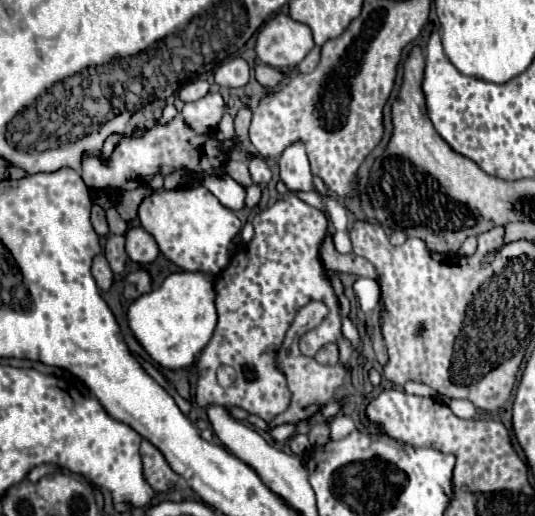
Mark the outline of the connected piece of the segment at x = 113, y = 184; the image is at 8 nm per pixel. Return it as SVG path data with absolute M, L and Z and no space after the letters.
M177 114L173 122L165 126L157 122L155 128L147 130L141 138L135 138L127 132L125 138L113 150L107 166L99 160L99 156L87 156L83 160L81 176L89 190L109 188L113 192L119 192L119 190L131 190L141 186L143 182L151 180L155 172L169 174L175 168L189 168L199 174L213 174L223 166L225 160L227 160L227 154L219 148L219 142L211 134L195 134Z

